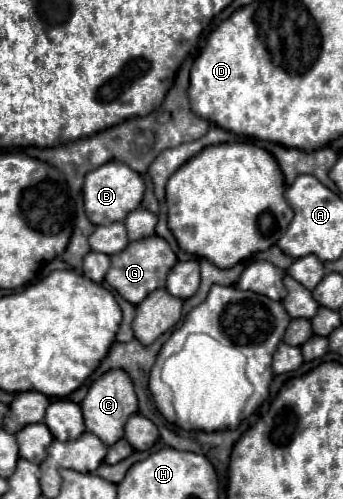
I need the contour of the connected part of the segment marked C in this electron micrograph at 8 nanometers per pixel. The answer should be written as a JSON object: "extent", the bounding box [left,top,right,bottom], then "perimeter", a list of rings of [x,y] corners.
{"extent":[81,370,137,446],"perimeter":[[[109,370],[99,380],[95,380],[89,388],[89,394],[81,402],[85,428],[87,432],[95,434],[105,446],[115,444],[119,438],[123,438],[123,426],[131,414],[137,412],[137,396],[131,384],[131,378],[123,370]]]}

